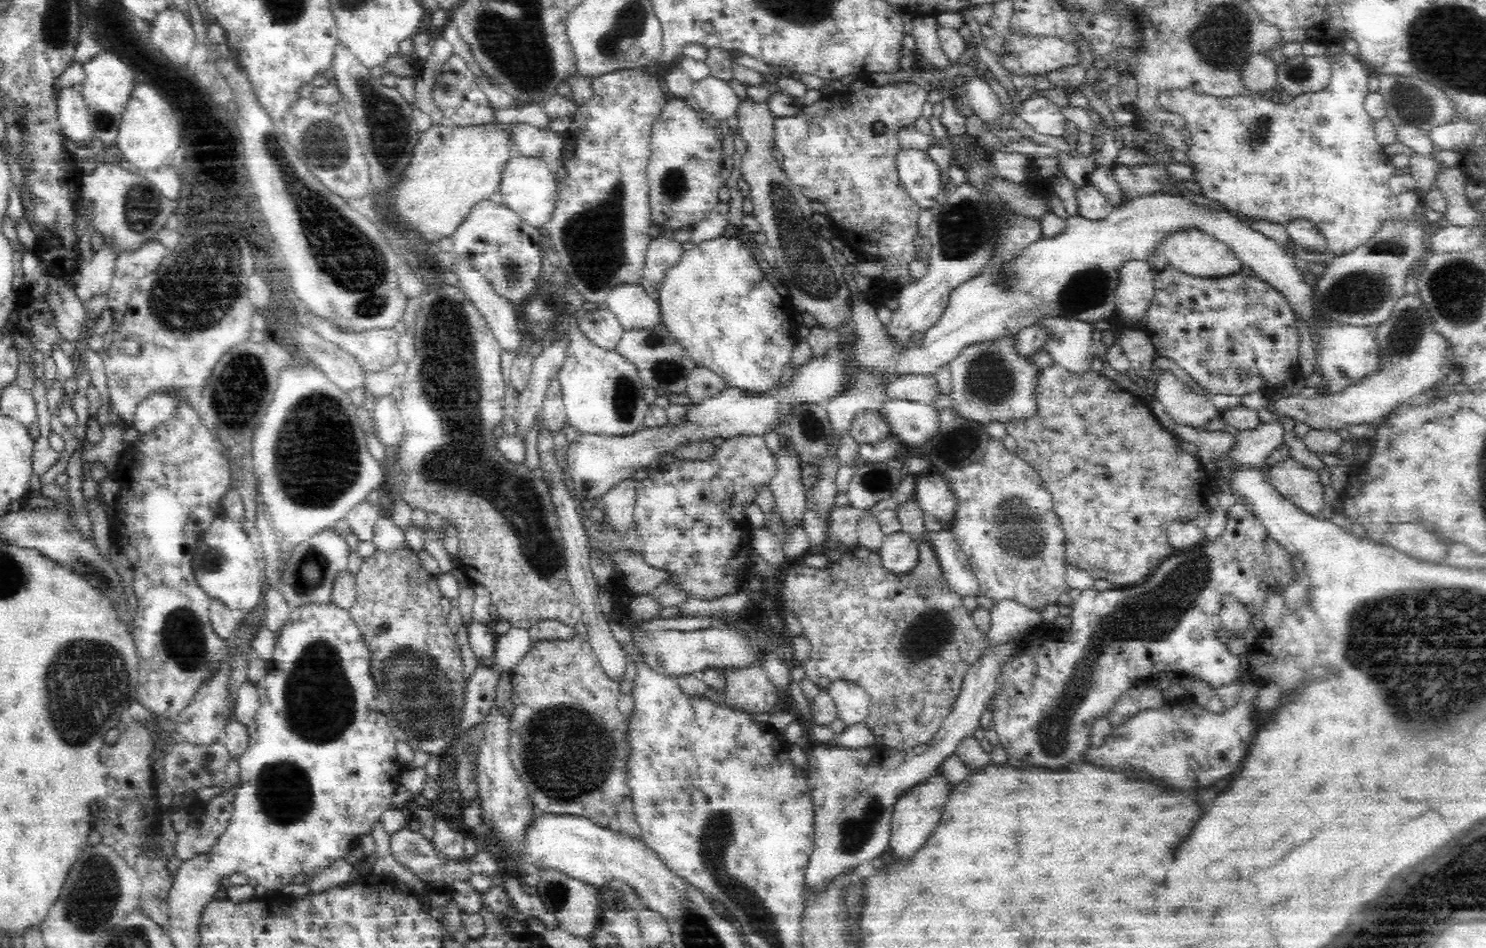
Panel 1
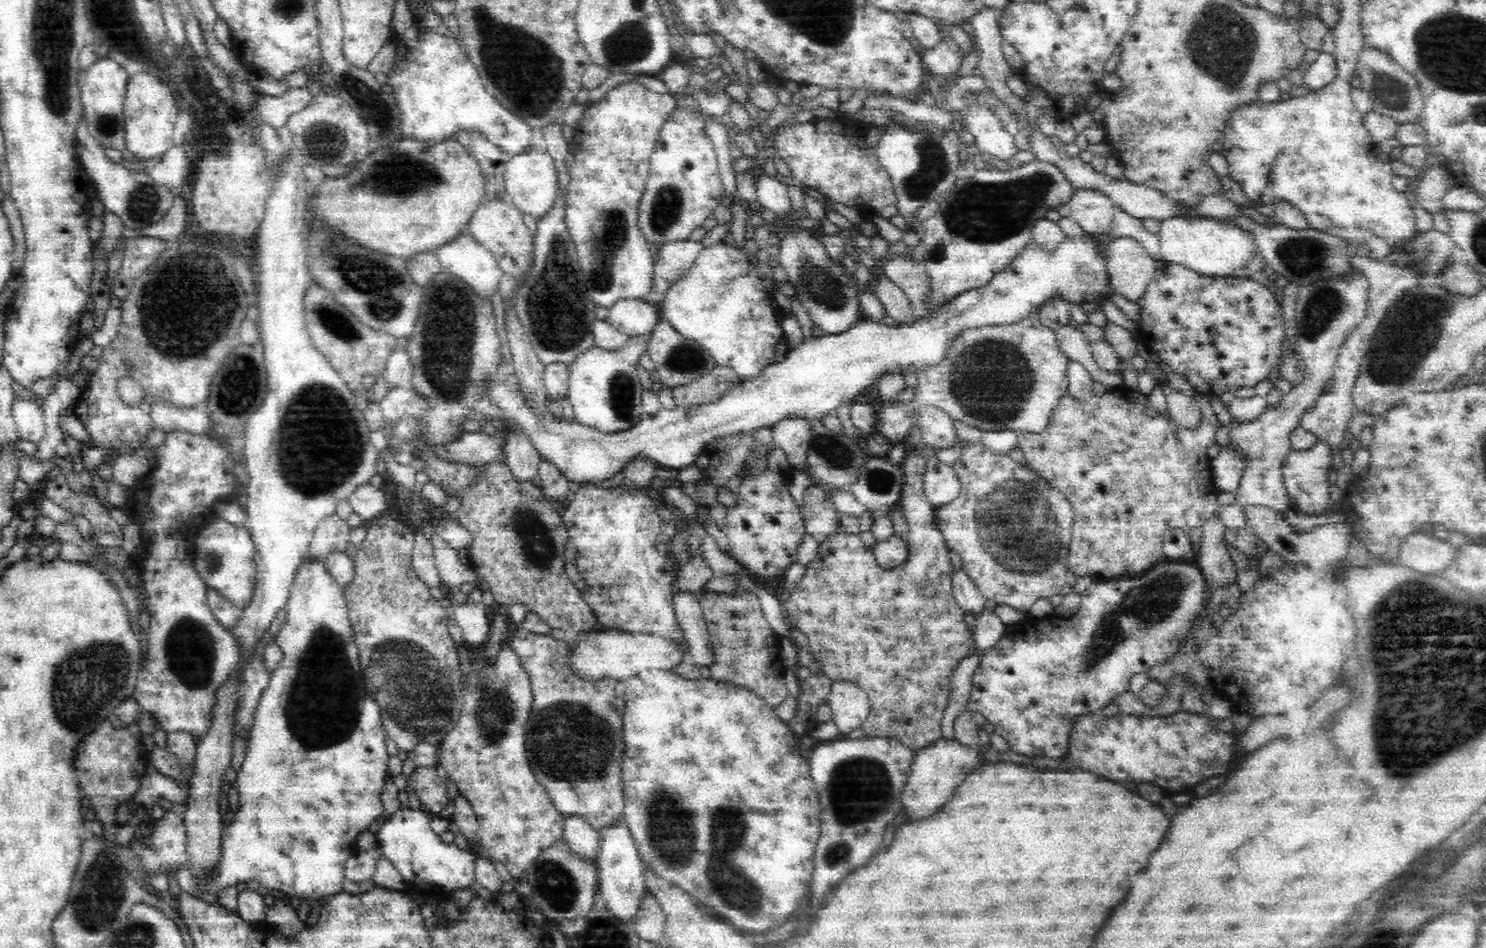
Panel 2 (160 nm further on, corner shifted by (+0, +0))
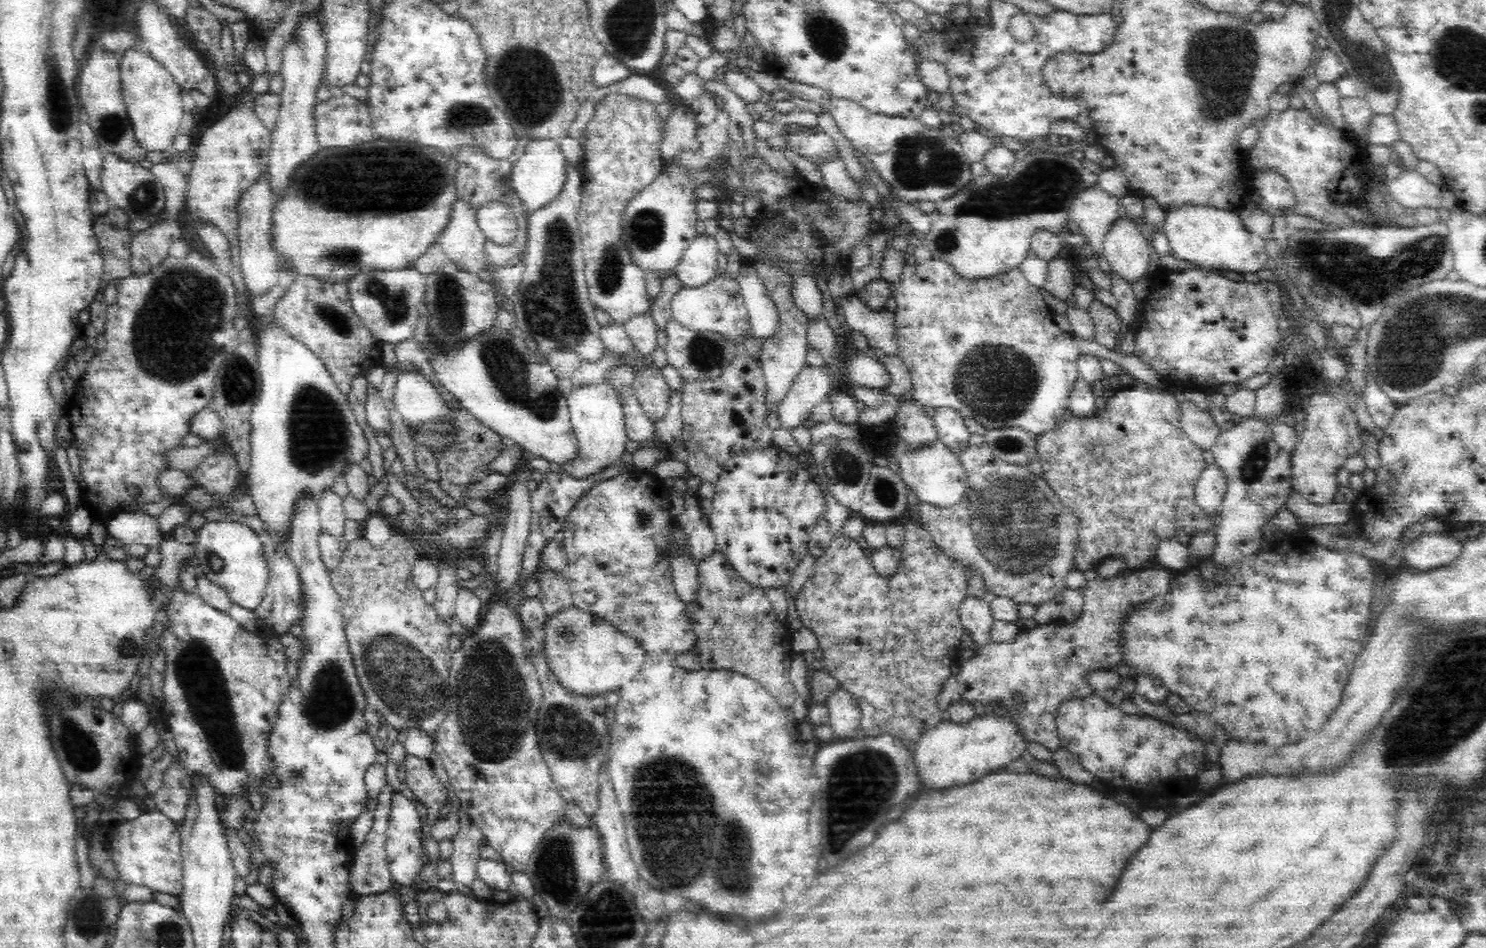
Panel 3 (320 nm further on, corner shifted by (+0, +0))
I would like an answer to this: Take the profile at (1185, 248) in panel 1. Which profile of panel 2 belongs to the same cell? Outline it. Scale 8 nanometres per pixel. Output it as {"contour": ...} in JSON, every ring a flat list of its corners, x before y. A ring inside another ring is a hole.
{"contour":[[1198,218,1166,219,1160,221,1156,236,1162,246,1165,260,1182,264,1183,267,1199,272,1200,275,1211,277,1259,275,1259,270,1263,266,1264,260,1248,235,1242,235,1242,231,1236,231,1228,225,1220,225,1216,221]]}

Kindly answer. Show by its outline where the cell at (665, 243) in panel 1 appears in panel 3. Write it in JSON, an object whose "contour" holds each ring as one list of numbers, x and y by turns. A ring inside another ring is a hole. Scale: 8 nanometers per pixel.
{"contour":[[698,235,689,240,676,264,662,268,661,277,674,281,680,287,698,286,712,276,717,266,718,252,714,235]]}

